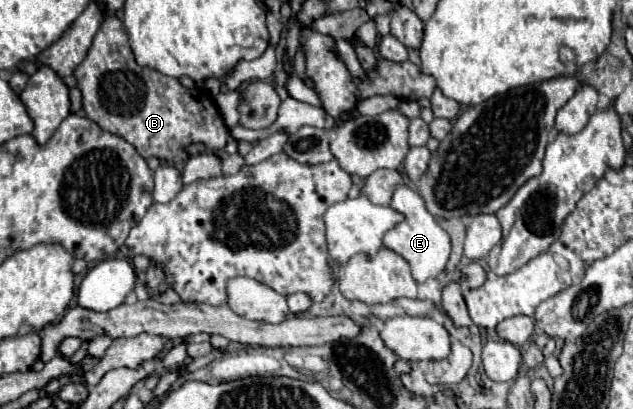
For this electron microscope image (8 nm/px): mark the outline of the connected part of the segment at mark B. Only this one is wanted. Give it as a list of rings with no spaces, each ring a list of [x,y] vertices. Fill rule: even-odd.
[[[107,17],[101,23],[91,49],[87,51],[87,57],[75,69],[73,75],[77,79],[77,87],[83,93],[85,115],[91,121],[95,121],[101,129],[131,143],[137,149],[137,153],[145,159],[157,157],[157,159],[161,159],[161,163],[181,165],[183,161],[189,159],[189,153],[185,149],[193,143],[203,143],[207,147],[207,151],[223,149],[227,143],[227,137],[229,137],[227,127],[217,111],[217,105],[209,97],[209,93],[203,89],[197,89],[197,87],[185,89],[175,77],[165,77],[163,73],[159,73],[155,69],[137,65],[133,53],[131,53],[131,47],[127,43],[127,31],[117,17]]]

